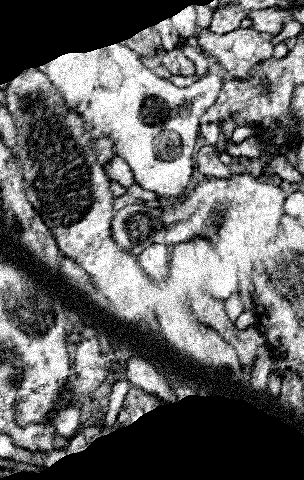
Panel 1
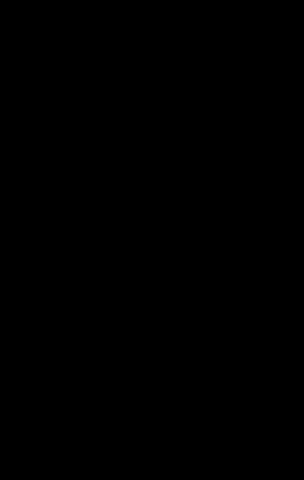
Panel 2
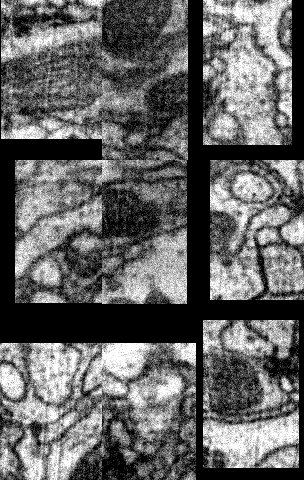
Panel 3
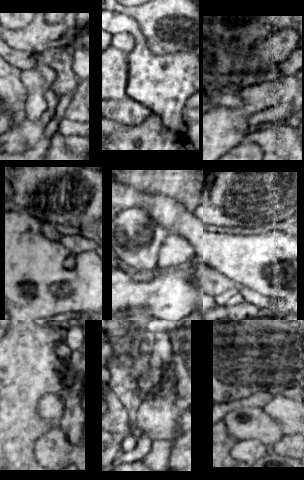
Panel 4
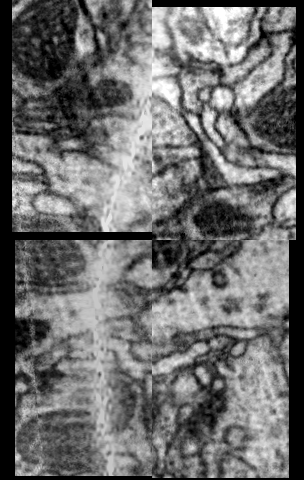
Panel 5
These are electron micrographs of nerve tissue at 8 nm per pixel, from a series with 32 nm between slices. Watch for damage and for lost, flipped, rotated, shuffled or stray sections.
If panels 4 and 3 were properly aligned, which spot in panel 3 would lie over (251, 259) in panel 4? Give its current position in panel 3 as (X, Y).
(233, 447)

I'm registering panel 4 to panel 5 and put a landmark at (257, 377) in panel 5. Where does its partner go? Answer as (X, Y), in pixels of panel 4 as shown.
(22, 348)

